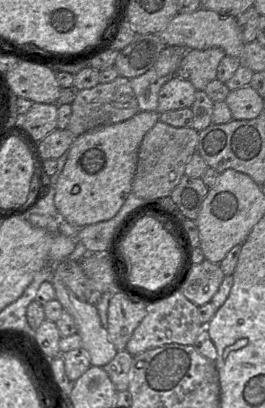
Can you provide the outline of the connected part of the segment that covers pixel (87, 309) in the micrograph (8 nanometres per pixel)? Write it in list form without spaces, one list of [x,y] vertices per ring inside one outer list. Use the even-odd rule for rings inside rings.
[[[51,277],[50,281],[55,289],[56,299],[76,322],[77,333],[82,338],[82,348],[86,350],[91,366],[105,366],[118,351],[101,323],[96,306],[77,298],[58,277]]]

